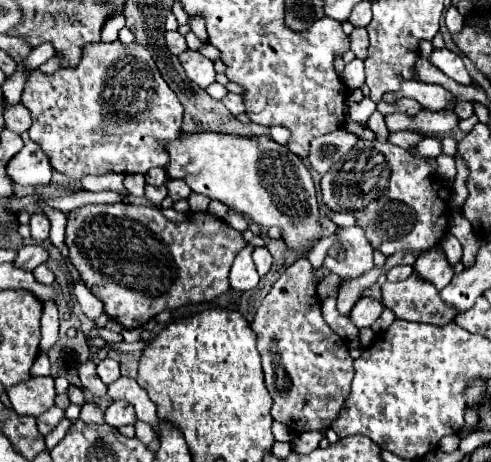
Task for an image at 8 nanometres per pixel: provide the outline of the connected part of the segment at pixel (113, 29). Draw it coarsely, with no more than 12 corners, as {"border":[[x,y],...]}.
{"border":[[124,16],[108,18],[102,28],[102,42],[118,40],[124,28]]}

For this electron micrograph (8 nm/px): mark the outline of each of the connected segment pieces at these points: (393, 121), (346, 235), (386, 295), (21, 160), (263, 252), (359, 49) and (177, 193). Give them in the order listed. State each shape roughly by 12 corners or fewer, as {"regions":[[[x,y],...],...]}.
{"regions":[[[454,110],[390,114],[390,132],[444,136],[458,126]],[[336,228],[344,259],[326,256],[323,266],[340,280],[374,268],[362,228]],[[418,276],[385,282],[396,318],[444,326],[458,310]],[[21,134],[24,148],[10,160],[16,186],[42,186],[52,166],[42,148]],[[266,248],[254,250],[254,264],[260,276],[272,270],[272,256]],[[354,28],[350,50],[360,60],[368,56],[366,28]],[[168,180],[168,196],[176,202],[192,194],[184,180]]]}

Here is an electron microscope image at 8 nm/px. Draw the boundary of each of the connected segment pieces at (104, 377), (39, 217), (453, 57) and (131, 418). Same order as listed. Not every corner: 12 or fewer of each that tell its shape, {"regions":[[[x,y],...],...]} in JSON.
{"regions":[[[112,358],[96,364],[104,384],[120,378],[120,364]],[[44,214],[30,216],[30,230],[36,242],[48,240],[50,222]],[[432,50],[432,64],[460,84],[472,84],[461,56]],[[114,400],[104,412],[106,424],[118,428],[134,424],[134,406]]]}

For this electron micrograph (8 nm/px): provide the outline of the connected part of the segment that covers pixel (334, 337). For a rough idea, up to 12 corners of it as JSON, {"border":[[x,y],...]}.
{"border":[[306,258],[250,324],[272,418],[328,430],[354,376]]}

